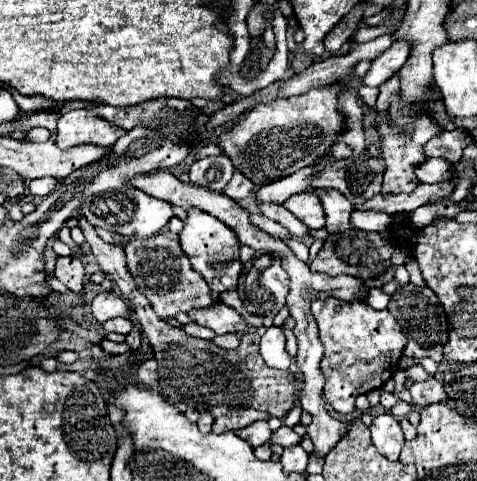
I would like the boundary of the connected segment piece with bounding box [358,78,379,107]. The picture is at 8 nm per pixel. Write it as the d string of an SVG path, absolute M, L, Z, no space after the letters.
M362 78L358 80L359 95L363 101L370 107L374 107L376 104L379 89L376 87L368 87L363 84Z

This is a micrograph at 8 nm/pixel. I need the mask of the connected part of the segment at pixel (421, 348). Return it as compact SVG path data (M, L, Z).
M412 283L406 285L406 287L400 287L392 295L392 299L388 303L388 311L398 313L396 321L400 323L404 335L408 337L408 343L404 347L406 357L416 357L416 359L430 357L436 363L440 363L444 359L442 349L448 343L448 319L446 319L446 313L442 309L436 293L430 287L420 289L416 285L412 285Z

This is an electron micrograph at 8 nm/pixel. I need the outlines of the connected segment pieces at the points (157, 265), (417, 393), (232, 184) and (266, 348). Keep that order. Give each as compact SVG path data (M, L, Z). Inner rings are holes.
M164 231L154 237L128 241L124 251L126 251L126 263L130 265L130 275L144 277L144 295L148 295L148 301L160 319L164 321L176 319L176 313L180 311L186 313L190 309L212 305L210 287L202 279L202 275L198 275L198 271L192 269L186 253L180 247L176 233Z
M431 377L424 382L415 383L409 390L414 401L414 409L418 412L433 403L447 403L449 401L443 384L435 377Z
M234 171L232 179L230 179L228 185L224 187L224 193L226 193L230 199L238 201L238 199L248 197L248 195L252 193L252 189L254 189L254 183L252 183L246 175L242 175L240 171Z
M268 327L262 341L260 341L260 355L262 359L274 369L288 369L292 359L286 351L286 339L280 327Z

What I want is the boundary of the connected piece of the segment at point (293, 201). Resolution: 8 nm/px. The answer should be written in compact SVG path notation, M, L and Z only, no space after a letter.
M312 191L296 193L290 199L286 199L286 203L282 205L298 219L302 219L302 223L306 223L310 229L320 229L326 225L326 213L324 213L322 201Z

